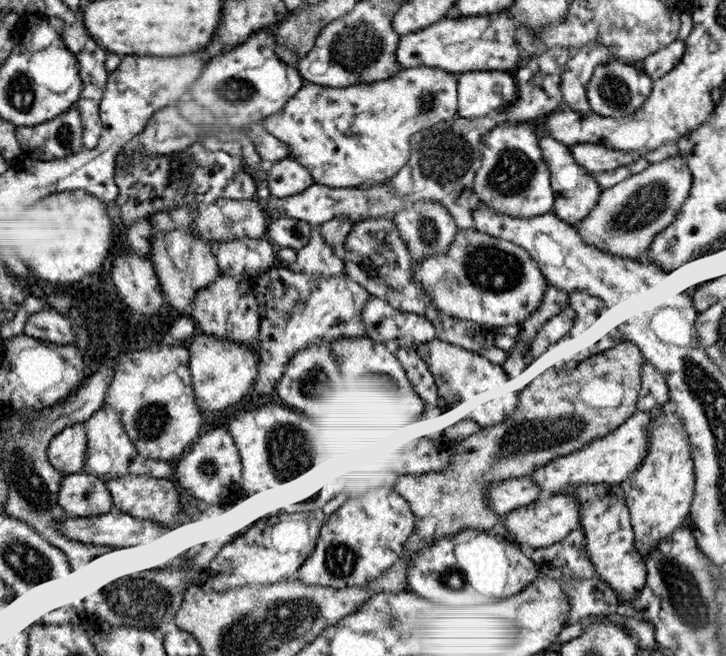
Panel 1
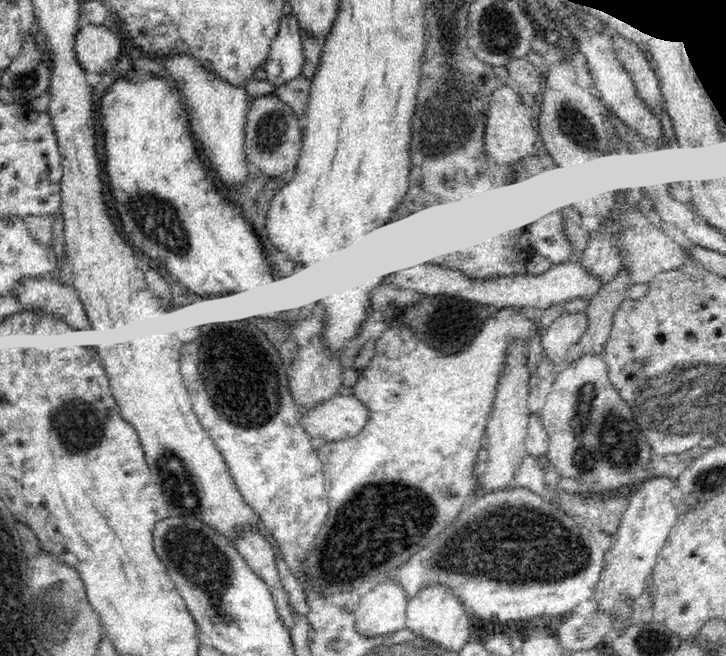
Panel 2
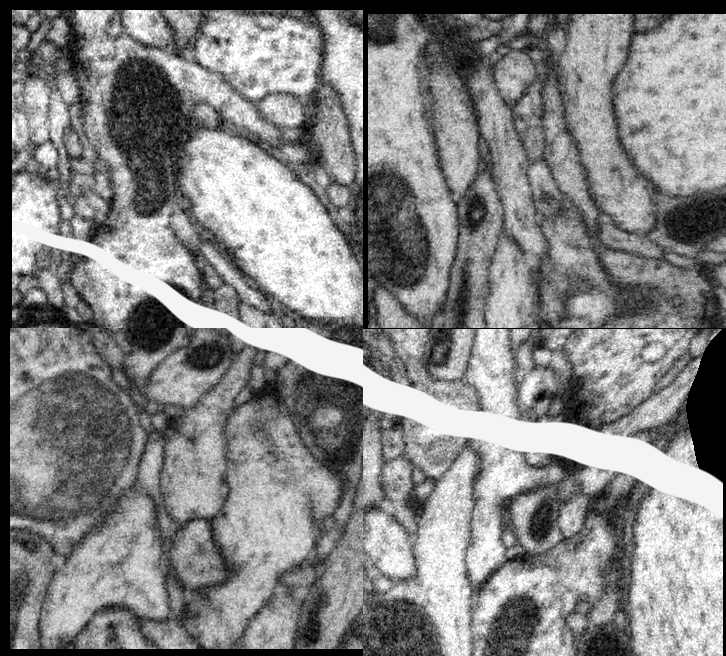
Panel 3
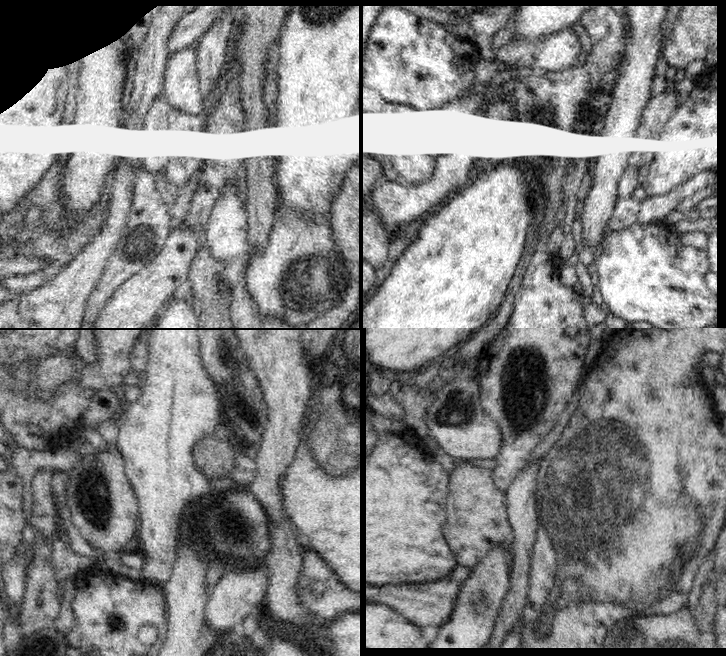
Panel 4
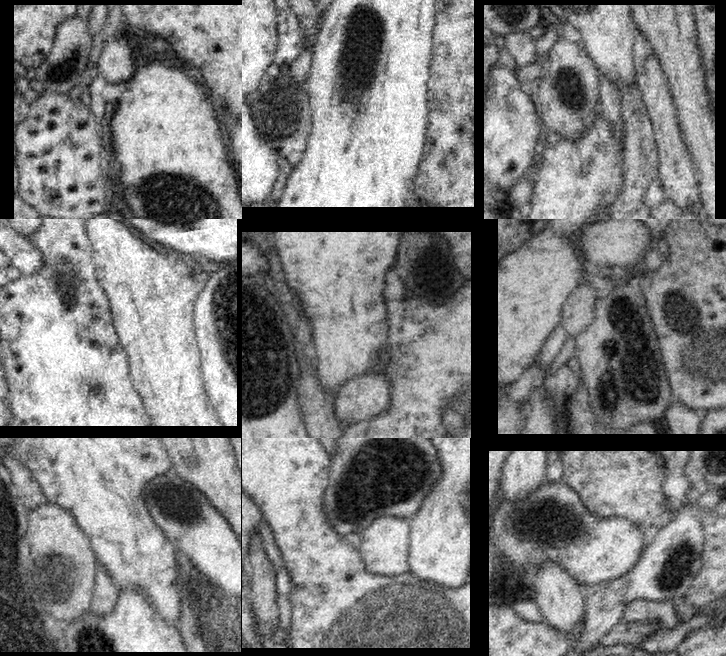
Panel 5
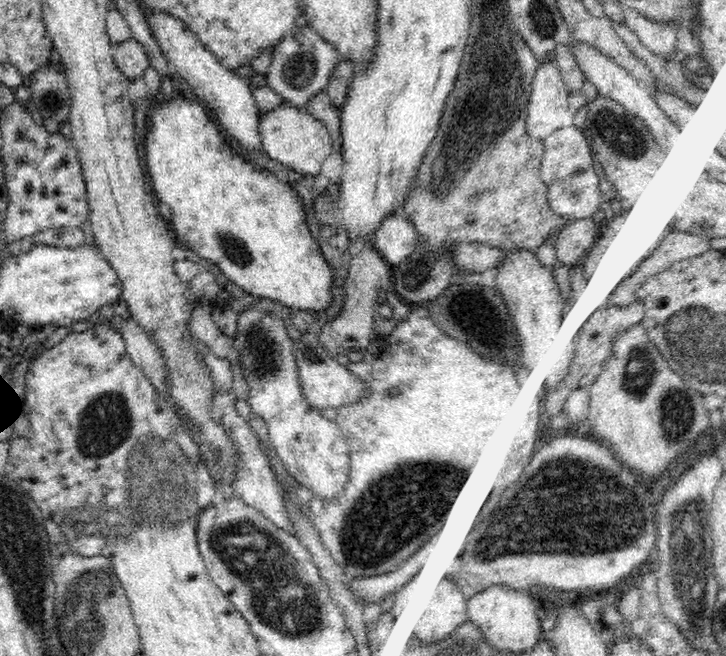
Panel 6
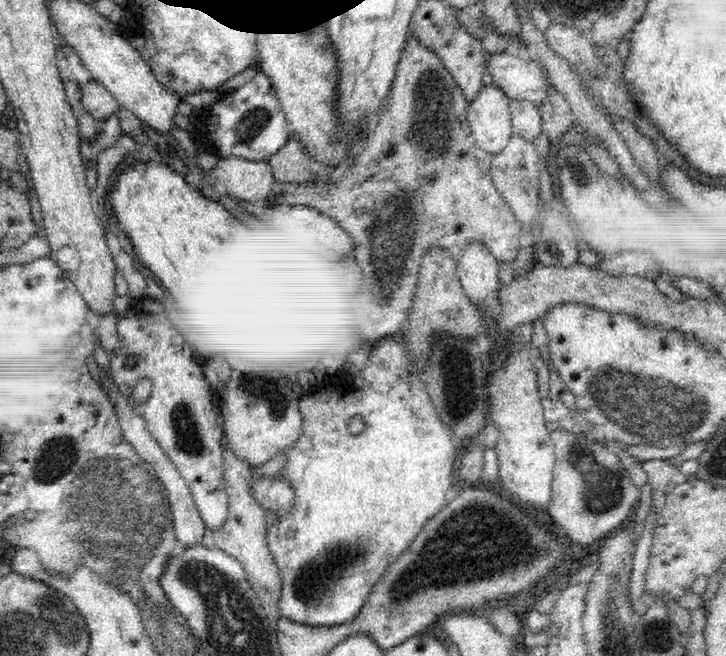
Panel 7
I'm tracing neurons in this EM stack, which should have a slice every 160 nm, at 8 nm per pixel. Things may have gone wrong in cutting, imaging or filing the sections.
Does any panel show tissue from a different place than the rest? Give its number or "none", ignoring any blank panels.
1

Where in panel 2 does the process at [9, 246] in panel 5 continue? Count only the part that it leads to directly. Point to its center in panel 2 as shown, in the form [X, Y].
[51, 296]

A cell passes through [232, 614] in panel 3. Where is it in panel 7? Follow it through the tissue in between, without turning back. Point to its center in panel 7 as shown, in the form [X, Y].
[354, 507]

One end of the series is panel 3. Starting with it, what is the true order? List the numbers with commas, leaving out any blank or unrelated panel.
3, 4, 7, 6, 2, 5

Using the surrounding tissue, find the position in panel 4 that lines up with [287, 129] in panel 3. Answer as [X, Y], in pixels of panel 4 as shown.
[413, 185]

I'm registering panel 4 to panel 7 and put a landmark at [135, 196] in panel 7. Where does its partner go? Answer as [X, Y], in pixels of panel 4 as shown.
[538, 175]

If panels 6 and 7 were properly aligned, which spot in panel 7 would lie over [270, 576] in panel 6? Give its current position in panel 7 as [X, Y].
[216, 603]

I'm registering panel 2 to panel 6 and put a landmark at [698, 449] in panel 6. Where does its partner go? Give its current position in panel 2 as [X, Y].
[649, 503]

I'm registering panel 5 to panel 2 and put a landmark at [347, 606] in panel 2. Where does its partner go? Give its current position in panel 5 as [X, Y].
[340, 561]

